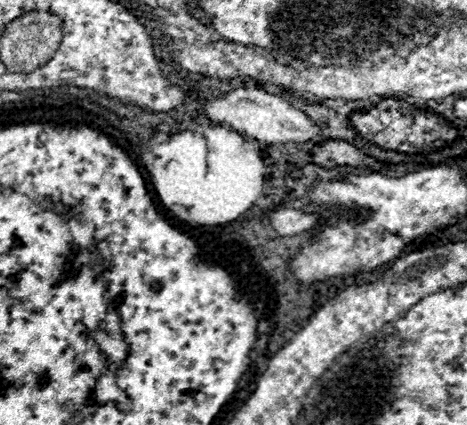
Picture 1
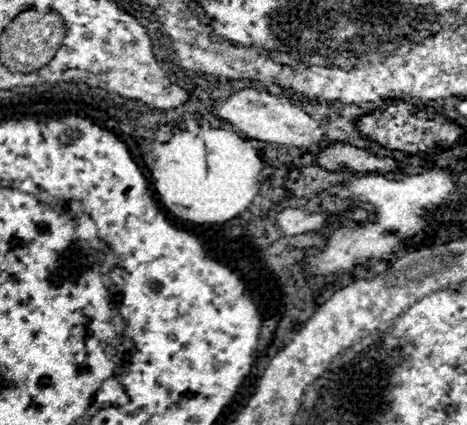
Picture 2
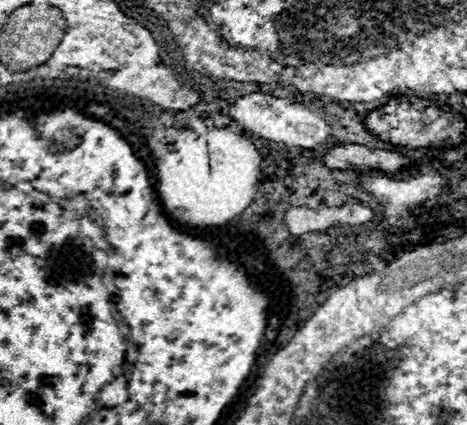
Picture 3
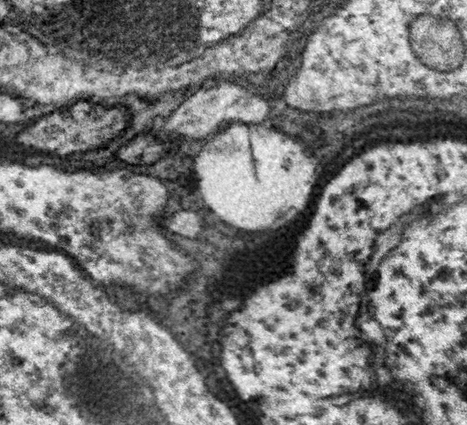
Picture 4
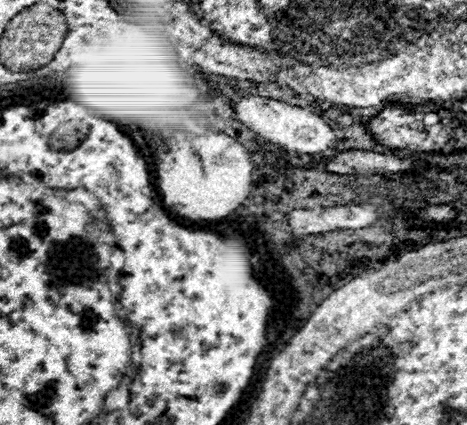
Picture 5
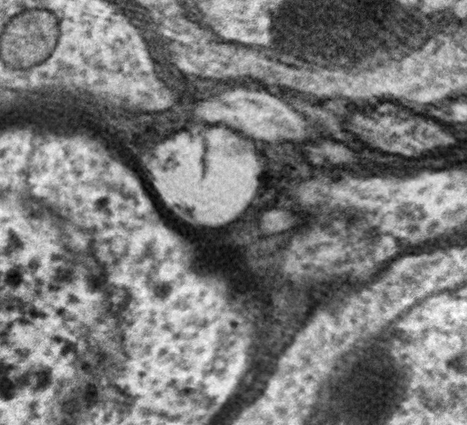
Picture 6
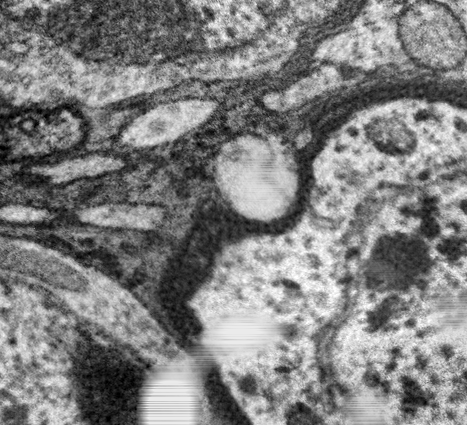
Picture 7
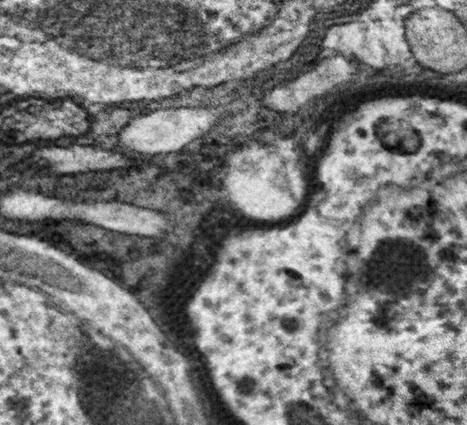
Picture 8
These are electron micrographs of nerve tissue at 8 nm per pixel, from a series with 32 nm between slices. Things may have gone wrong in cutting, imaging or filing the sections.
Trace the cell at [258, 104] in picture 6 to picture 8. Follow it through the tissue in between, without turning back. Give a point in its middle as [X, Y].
[165, 130]

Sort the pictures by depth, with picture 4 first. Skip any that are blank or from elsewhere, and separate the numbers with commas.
4, 6, 1, 2, 3, 5, 7, 8

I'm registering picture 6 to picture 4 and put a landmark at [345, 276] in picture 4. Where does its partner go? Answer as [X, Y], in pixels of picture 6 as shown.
[126, 277]

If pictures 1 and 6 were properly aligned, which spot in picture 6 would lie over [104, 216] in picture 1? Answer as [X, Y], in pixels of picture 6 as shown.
[104, 218]

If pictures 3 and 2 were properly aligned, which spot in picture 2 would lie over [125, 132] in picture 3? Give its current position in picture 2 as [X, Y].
[123, 130]

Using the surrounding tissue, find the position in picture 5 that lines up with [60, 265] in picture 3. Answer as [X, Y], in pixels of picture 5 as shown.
[62, 267]

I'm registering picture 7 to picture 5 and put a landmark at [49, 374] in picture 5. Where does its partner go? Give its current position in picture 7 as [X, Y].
[410, 369]

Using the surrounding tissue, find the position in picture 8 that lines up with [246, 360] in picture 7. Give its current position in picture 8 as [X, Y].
[245, 359]

